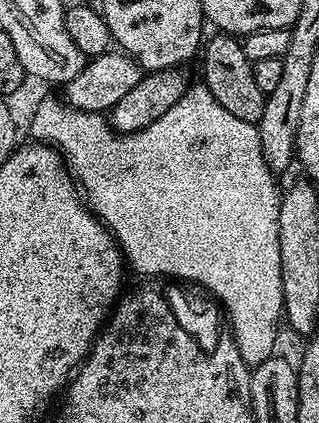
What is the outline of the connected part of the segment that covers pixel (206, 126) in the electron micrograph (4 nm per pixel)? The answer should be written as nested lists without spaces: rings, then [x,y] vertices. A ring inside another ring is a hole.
[[[196,83],[187,89],[182,95],[182,99],[178,99],[178,103],[174,103],[174,107],[170,107],[170,111],[166,111],[166,115],[162,115],[162,119],[154,119],[154,123],[150,123],[150,127],[142,127],[136,133],[118,133],[112,128],[109,118],[105,114],[75,109],[74,106],[68,104],[67,100],[60,98],[59,101],[56,97],[44,97],[37,103],[28,129],[32,132],[31,140],[33,142],[59,149],[61,157],[70,166],[70,171],[86,198],[88,208],[103,221],[105,227],[116,238],[116,244],[120,246],[120,252],[123,253],[125,262],[131,268],[133,265],[138,272],[149,273],[152,276],[149,278],[152,279],[174,277],[170,279],[200,285],[208,290],[222,306],[227,320],[232,320],[232,333],[236,336],[233,337],[234,344],[249,367],[261,365],[267,357],[271,357],[277,352],[276,332],[279,331],[280,325],[282,329],[282,318],[284,317],[282,263],[280,262],[280,240],[278,239],[282,189],[281,186],[276,186],[277,178],[262,155],[260,130],[253,122],[230,115],[230,111],[226,111],[226,107],[222,107],[222,103],[218,103],[218,99],[214,99],[214,95],[210,95],[210,91],[203,83]]]

